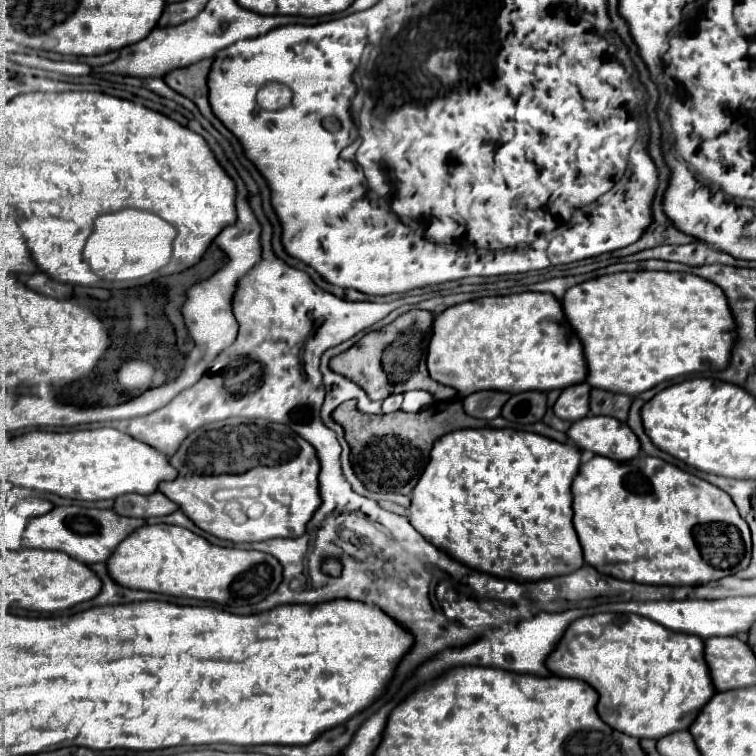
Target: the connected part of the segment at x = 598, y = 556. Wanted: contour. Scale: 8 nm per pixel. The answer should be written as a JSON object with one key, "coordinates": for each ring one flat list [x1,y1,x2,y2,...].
{"coordinates":[[593,456,585,462,571,486,573,524,585,554,585,562,599,572,639,584,699,586,745,570,751,562,751,532,739,516,733,500,717,486,663,462,661,458,637,456,627,462]]}

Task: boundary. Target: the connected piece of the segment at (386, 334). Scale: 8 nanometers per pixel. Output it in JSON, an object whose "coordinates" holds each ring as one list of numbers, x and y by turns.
{"coordinates":[[409,310,401,314,395,322,387,324,379,332,367,332,357,344,353,344,343,354,331,358,331,370,343,374,345,378,359,384,371,400,385,400,393,392,407,392,407,390,427,390,433,394,435,400,453,398,457,392,449,386,441,386,431,380,425,360,427,348,433,332,435,316,429,310]]}

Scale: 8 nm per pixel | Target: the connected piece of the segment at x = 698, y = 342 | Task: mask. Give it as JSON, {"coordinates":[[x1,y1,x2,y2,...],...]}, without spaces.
{"coordinates":[[653,270,607,274,569,288,561,304,569,324,583,342,589,366,587,382,595,388,635,396,677,376,719,372,729,366,729,352,733,350,733,316,729,316,729,300,725,300,725,292,721,292,717,284,701,280,695,274]]}

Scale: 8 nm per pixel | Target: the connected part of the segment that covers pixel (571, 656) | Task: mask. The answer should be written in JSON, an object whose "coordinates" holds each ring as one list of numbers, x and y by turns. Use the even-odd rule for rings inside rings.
{"coordinates":[[593,614,575,620,557,648,547,658,547,668,565,678,585,680,599,692,597,712,611,728,639,740,659,740,667,734,689,730,701,708,713,698,715,688,705,664,705,642,693,634,679,634,637,614]]}

